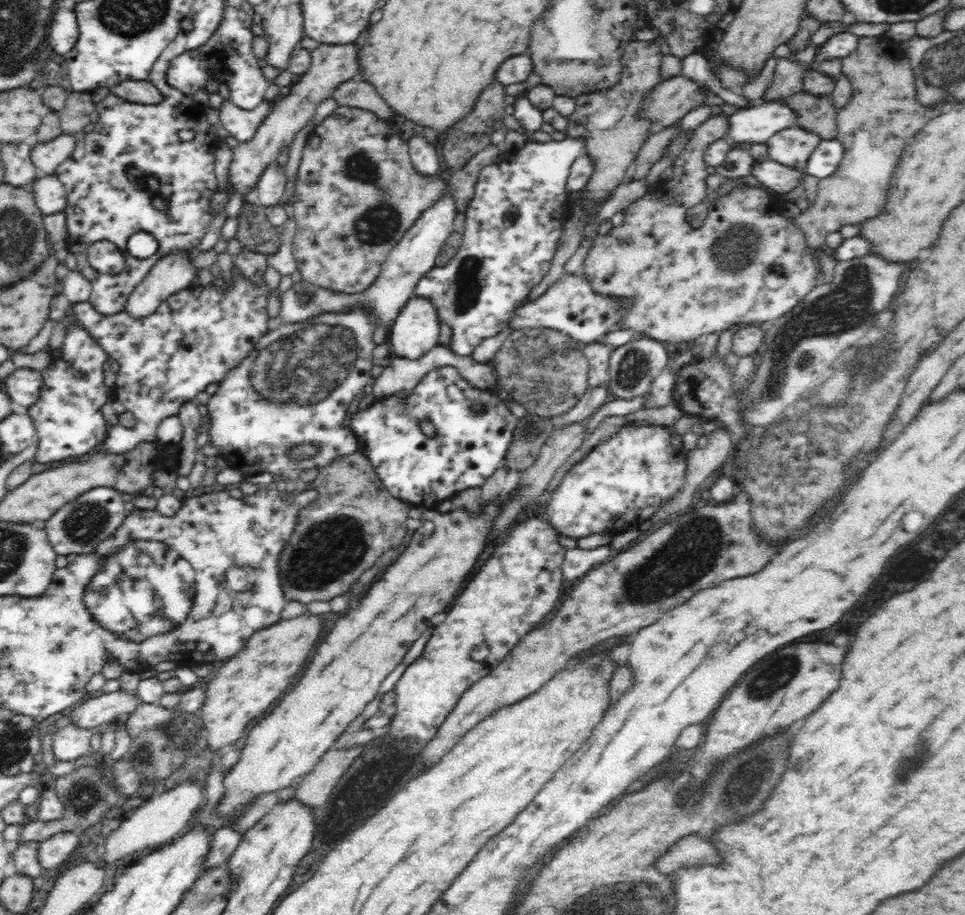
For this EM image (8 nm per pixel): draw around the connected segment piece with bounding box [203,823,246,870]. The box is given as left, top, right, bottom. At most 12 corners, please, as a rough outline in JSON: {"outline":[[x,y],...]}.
{"outline":[[230,823],[214,832],[204,870],[228,861],[246,834]]}

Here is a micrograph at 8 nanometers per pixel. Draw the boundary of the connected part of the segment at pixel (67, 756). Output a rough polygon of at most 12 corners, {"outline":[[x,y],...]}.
{"outline":[[67,725],[53,734],[54,758],[64,764],[90,754],[93,730]]}

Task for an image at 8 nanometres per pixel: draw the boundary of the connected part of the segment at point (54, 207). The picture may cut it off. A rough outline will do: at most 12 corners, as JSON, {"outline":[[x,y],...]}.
{"outline":[[40,174],[30,193],[44,216],[66,209],[56,174]]}

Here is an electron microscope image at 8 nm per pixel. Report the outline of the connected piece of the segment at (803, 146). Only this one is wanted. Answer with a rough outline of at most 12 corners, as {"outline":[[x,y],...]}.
{"outline":[[789,127],[767,142],[769,158],[801,170],[821,142]]}

